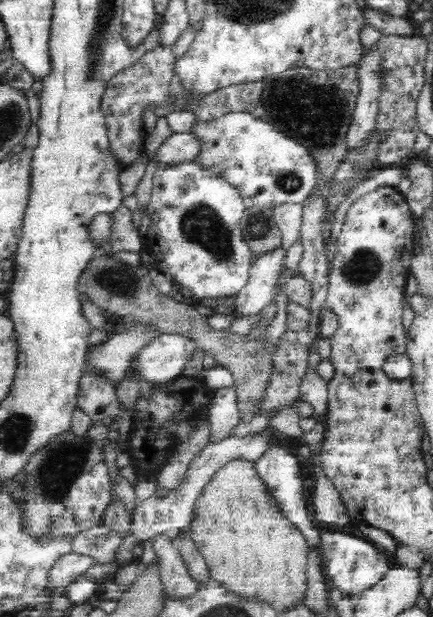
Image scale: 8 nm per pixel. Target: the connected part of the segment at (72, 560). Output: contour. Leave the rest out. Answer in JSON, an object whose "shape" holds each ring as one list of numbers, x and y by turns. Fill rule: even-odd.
{"shape":[[73,551,63,553,59,559,55,559,49,573,45,575,48,596,66,596,71,584,77,582,92,564,89,557,77,555]]}

